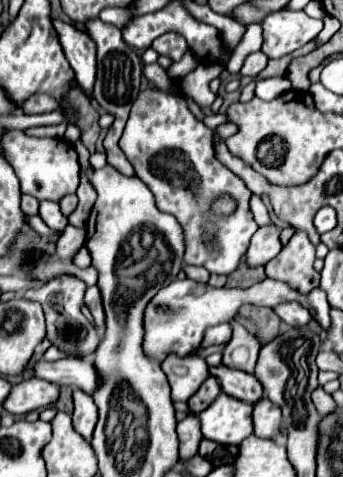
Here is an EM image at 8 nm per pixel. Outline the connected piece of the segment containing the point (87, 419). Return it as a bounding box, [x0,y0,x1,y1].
[73,389,97,441]

